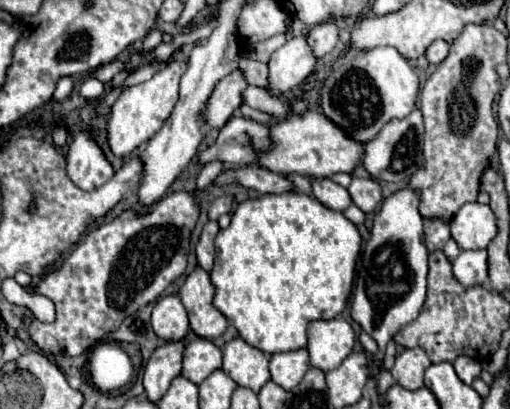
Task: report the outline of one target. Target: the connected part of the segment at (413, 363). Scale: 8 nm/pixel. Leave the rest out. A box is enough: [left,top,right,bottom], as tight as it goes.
[392,348,432,390]

